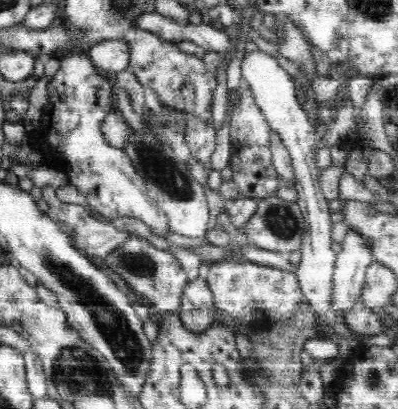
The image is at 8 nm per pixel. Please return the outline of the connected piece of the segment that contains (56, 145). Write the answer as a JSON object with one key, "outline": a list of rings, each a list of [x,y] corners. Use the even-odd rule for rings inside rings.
{"outline":[[[67,53],[60,57],[60,68],[47,86],[49,102],[43,106],[39,127],[29,134],[33,151],[43,154],[43,166],[53,166],[61,170],[73,188],[88,203],[88,209],[103,220],[113,220],[121,216],[130,216],[142,220],[155,236],[163,237],[170,231],[168,218],[160,207],[150,198],[147,186],[133,167],[130,157],[121,148],[110,146],[101,133],[101,124],[105,116],[116,110],[113,87],[102,72],[91,62],[87,53]]]}

